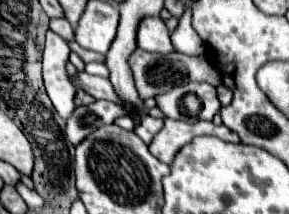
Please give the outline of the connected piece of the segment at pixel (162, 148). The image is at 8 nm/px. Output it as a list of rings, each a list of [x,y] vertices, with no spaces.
[[[164,120],[164,128],[154,136],[154,140],[150,142],[150,152],[164,164],[172,164],[174,156],[178,154],[178,150],[182,146],[186,146],[188,142],[192,142],[196,136],[218,136],[226,142],[240,142],[238,134],[232,132],[230,128],[216,126],[214,122],[206,122],[206,120],[198,120],[194,124],[182,122],[182,120]]]

